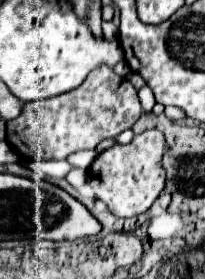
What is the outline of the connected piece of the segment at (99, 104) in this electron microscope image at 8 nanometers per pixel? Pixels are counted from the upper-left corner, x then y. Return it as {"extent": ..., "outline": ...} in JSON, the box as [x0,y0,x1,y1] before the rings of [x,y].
{"extent":[26,65,142,159],"outline":[[[100,65],[88,73],[88,77],[74,91],[62,95],[32,101],[26,105],[26,137],[28,147],[42,159],[66,159],[66,155],[96,149],[96,145],[108,137],[114,137],[132,125],[142,115],[134,85],[126,77],[118,77],[110,67]]]}

